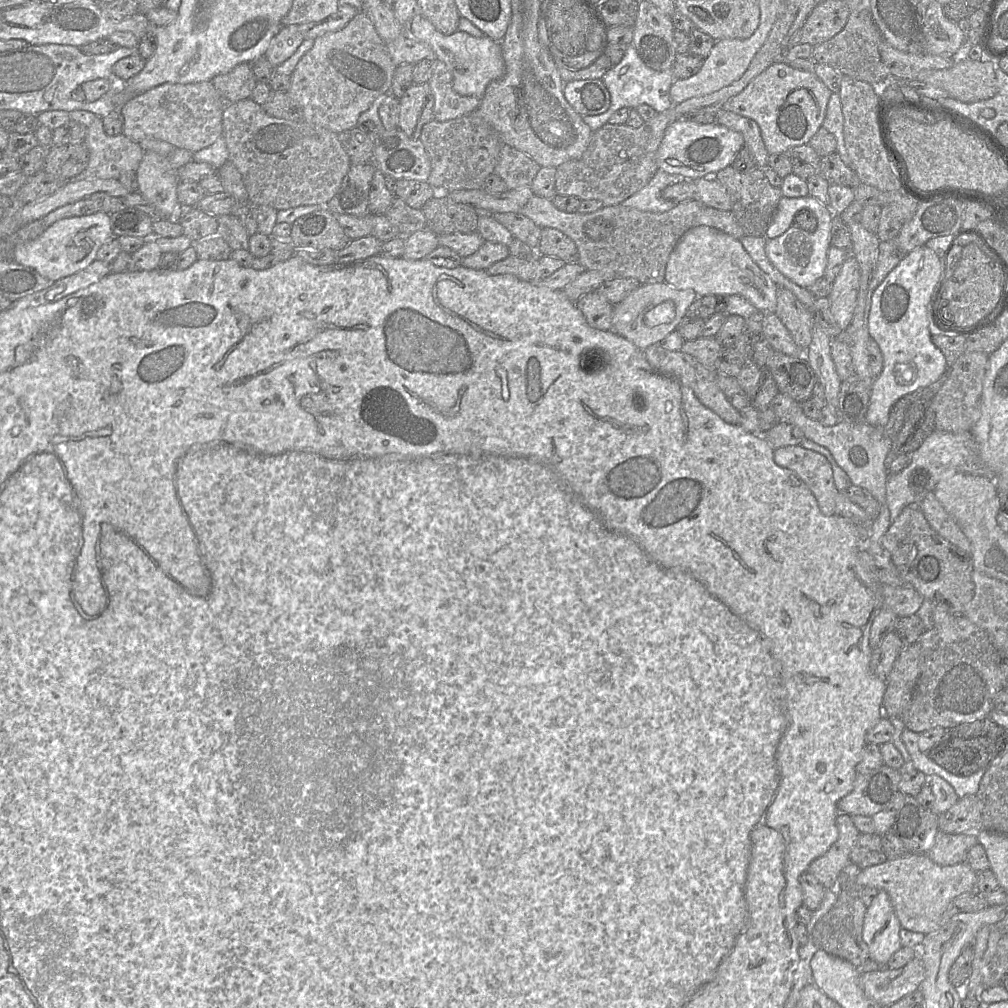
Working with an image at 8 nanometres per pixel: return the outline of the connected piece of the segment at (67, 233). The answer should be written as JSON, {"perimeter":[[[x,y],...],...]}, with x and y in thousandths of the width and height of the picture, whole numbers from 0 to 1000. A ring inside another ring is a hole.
{"perimeter":[[[103,209],[63,216],[49,224],[38,236],[18,242],[12,257],[36,268],[41,274],[56,279],[88,264],[95,258],[97,247],[112,235],[109,213]]]}

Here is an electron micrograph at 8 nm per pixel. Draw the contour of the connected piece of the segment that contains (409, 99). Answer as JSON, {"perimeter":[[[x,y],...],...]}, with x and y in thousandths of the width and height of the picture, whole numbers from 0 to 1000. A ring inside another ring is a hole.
{"perimeter":[[[426,82],[409,83],[396,98],[395,127],[407,138],[416,138],[420,125],[431,119],[430,105]]]}

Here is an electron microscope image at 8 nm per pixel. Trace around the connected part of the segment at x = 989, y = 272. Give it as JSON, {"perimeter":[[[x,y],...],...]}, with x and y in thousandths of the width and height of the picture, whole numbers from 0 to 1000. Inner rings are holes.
{"perimeter":[[[968,241],[955,244],[953,256],[944,274],[937,280],[934,296],[939,299],[938,311],[933,309],[934,316],[946,316],[943,323],[949,326],[965,324],[974,320],[990,306],[995,295],[996,283],[994,269],[985,259],[976,244],[972,246]]]}

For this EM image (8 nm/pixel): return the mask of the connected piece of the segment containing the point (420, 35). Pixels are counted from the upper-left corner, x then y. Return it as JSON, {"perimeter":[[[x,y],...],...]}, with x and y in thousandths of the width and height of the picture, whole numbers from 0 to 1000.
{"perimeter":[[[418,14],[413,15],[403,25],[402,33],[426,45],[432,58],[439,61],[445,66],[449,74],[449,88],[456,94],[471,95],[476,98],[484,83],[501,72],[497,44],[482,35],[470,37],[454,30],[447,35],[440,35]]]}

